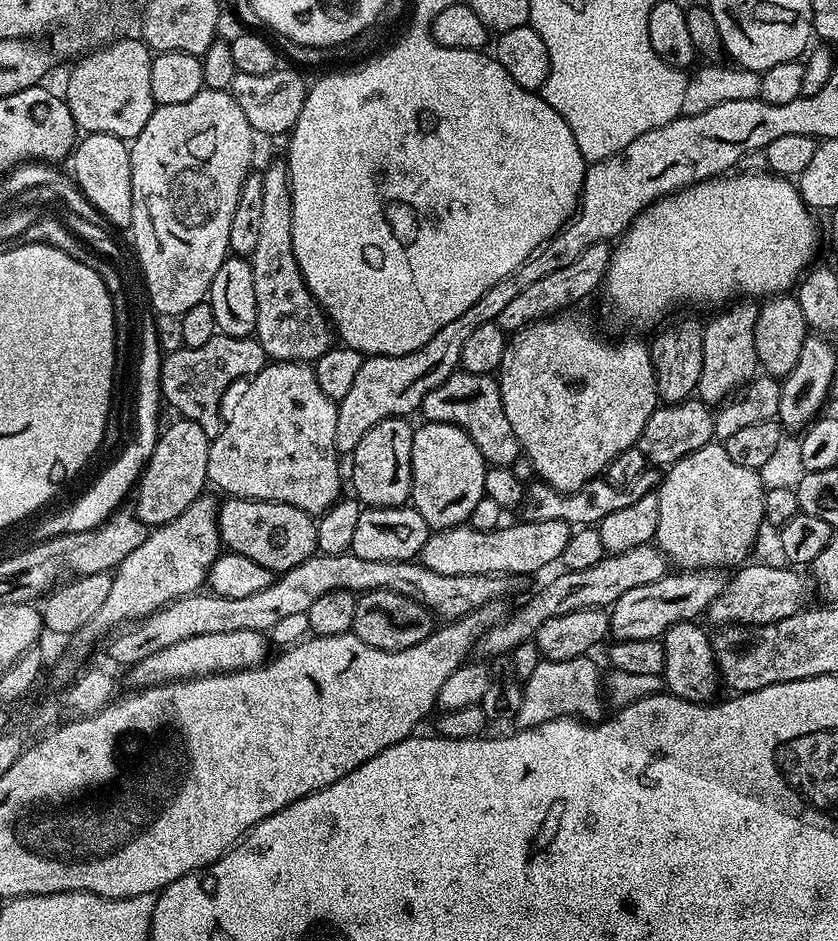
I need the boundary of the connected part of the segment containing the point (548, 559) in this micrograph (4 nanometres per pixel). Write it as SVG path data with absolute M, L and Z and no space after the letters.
M524 520L520 524L512 524L509 528L499 526L492 531L474 529L469 526L459 528L442 528L433 531L428 540L424 543L423 550L418 557L419 563L424 564L430 570L438 570L438 574L490 574L491 576L515 576L523 578L531 572L536 572L539 568L544 568L547 564L556 564L561 559L566 544L574 531L573 525L561 520L551 520L550 522L534 522Z

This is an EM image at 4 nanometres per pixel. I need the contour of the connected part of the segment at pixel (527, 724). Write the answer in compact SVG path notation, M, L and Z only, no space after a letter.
M588 656L578 659L541 659L532 675L523 681L523 700L514 721L515 725L519 729L533 728L542 722L557 720L558 717L564 716L581 718L588 722L602 720L602 672L600 676L597 666L591 660Z

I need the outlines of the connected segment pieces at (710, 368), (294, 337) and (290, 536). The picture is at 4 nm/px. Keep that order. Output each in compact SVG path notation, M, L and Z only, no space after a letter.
M736 302L717 312L720 313L709 324L705 323L702 328L704 333L702 378L696 387L699 399L709 406L723 405L729 397L739 392L758 372L758 361L754 350L757 305L752 302Z
M280 162L270 165L262 172L262 222L258 233L258 246L254 246L250 257L254 274L254 298L258 310L254 339L262 346L269 361L315 362L334 347L334 329L318 301L311 293L300 296L300 300L308 300L308 304L296 304L296 308L304 308L304 312L296 312L300 320L296 320L296 328L292 328L292 312L288 312L288 320L284 320L284 312L264 312L264 308L268 308L268 300L276 300L276 296L260 296L260 280L303 280L298 270L298 262L294 258L291 225L292 195L288 165Z
M225 499L217 509L221 543L231 552L244 555L274 574L293 569L317 551L315 519L288 503L268 500Z

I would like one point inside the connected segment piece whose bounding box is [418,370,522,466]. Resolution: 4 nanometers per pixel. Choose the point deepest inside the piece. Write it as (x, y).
(473, 402)

